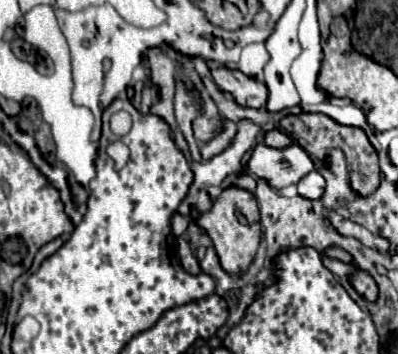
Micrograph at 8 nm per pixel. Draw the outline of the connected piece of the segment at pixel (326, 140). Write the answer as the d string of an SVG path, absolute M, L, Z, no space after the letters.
M301 113L301 115L287 115L279 121L279 129L289 133L289 137L301 145L313 161L321 161L331 147L343 149L349 165L349 177L351 177L351 187L359 195L371 195L379 183L381 183L381 169L379 169L379 157L373 145L369 143L367 135L363 129L339 125L337 121L331 121L331 117L323 117L323 113Z

